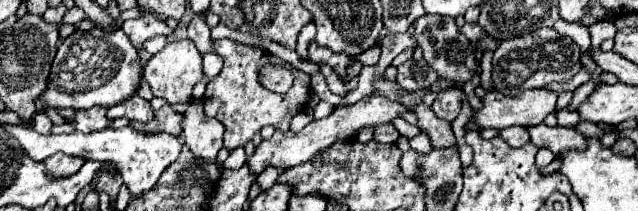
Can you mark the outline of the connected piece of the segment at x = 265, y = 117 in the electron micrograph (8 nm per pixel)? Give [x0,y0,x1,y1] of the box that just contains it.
[202,38,310,150]

